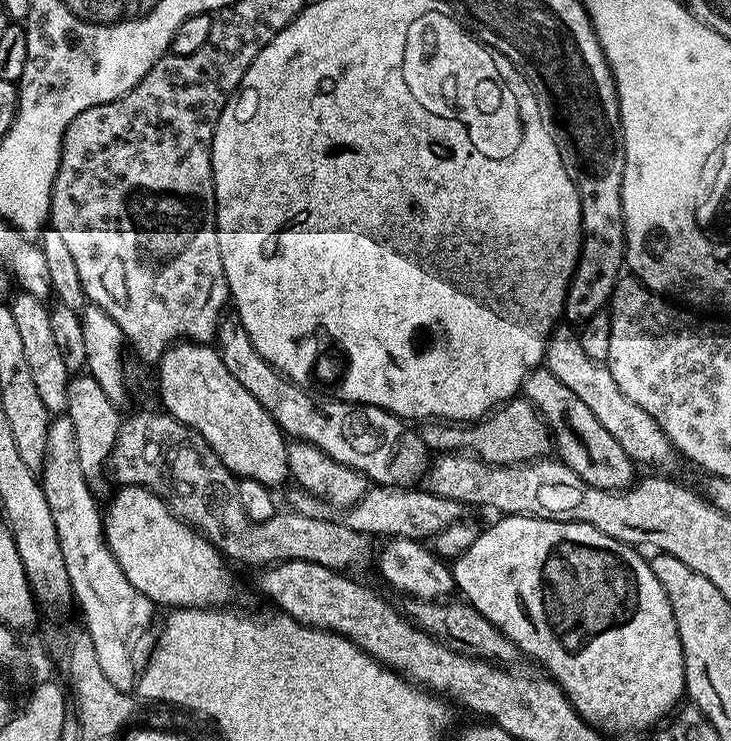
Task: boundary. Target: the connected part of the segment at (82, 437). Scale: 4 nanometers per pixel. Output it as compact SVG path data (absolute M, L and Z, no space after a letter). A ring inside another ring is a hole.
M89 374L75 375L68 383L67 413L74 425L75 437L78 441L79 454L82 457L81 467L83 477L93 493L102 496L106 490L105 464L112 453L112 446L117 440L120 421L119 409L106 397L100 384ZM119 413L119 414L118 414ZM90 456L90 458L88 457Z

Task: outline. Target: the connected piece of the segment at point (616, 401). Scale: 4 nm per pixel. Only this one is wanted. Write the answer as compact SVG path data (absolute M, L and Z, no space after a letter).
M560 326L553 331L548 337L544 364L554 374L554 378L562 382L562 386L574 390L574 394L578 394L578 398L586 402L590 414L594 414L594 418L598 418L598 422L606 426L606 431L637 465L657 464L660 468L668 468L678 460L677 453L658 422L654 422L654 418L650 418L650 414L646 414L642 406L634 406L634 402L630 402L630 398L626 398L626 394L618 390L618 382L614 382L614 374L610 374L607 363L590 358L590 354L582 350L582 342L575 327Z

